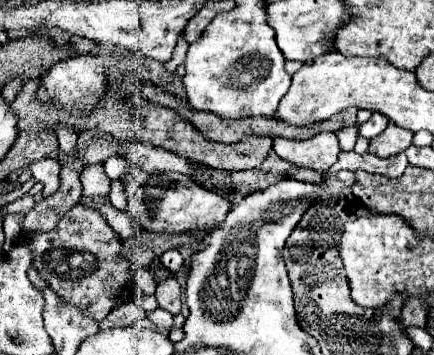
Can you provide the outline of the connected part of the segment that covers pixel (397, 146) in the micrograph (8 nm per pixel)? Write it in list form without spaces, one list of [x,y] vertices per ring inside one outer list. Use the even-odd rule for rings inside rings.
[[[389,122],[379,136],[369,140],[369,154],[375,154],[379,158],[389,158],[393,154],[407,150],[411,146],[411,140],[413,140],[411,132]]]

